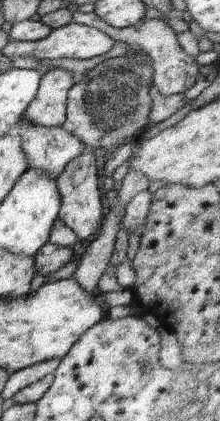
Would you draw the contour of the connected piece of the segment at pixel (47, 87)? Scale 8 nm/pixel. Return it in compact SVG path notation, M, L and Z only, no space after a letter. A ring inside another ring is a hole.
M52 69L42 74L39 88L22 121L32 126L62 127L66 122L67 97L74 87L73 74L66 69Z

